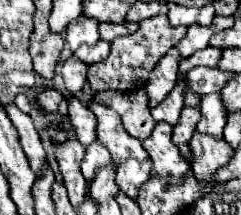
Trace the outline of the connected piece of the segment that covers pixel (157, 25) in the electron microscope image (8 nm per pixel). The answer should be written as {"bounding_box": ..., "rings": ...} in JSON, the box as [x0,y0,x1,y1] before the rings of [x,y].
{"bounding_box":[88,16,186,94],"rings":[[[154,16],[148,20],[142,20],[138,32],[134,32],[130,36],[116,38],[112,42],[110,56],[104,62],[92,64],[88,68],[88,84],[90,84],[92,92],[94,94],[106,92],[106,90],[132,92],[132,90],[144,88],[148,82],[146,76],[152,72],[152,68],[158,64],[158,60],[184,38],[184,34],[186,34],[186,28],[174,28],[168,22],[168,16]]]}

